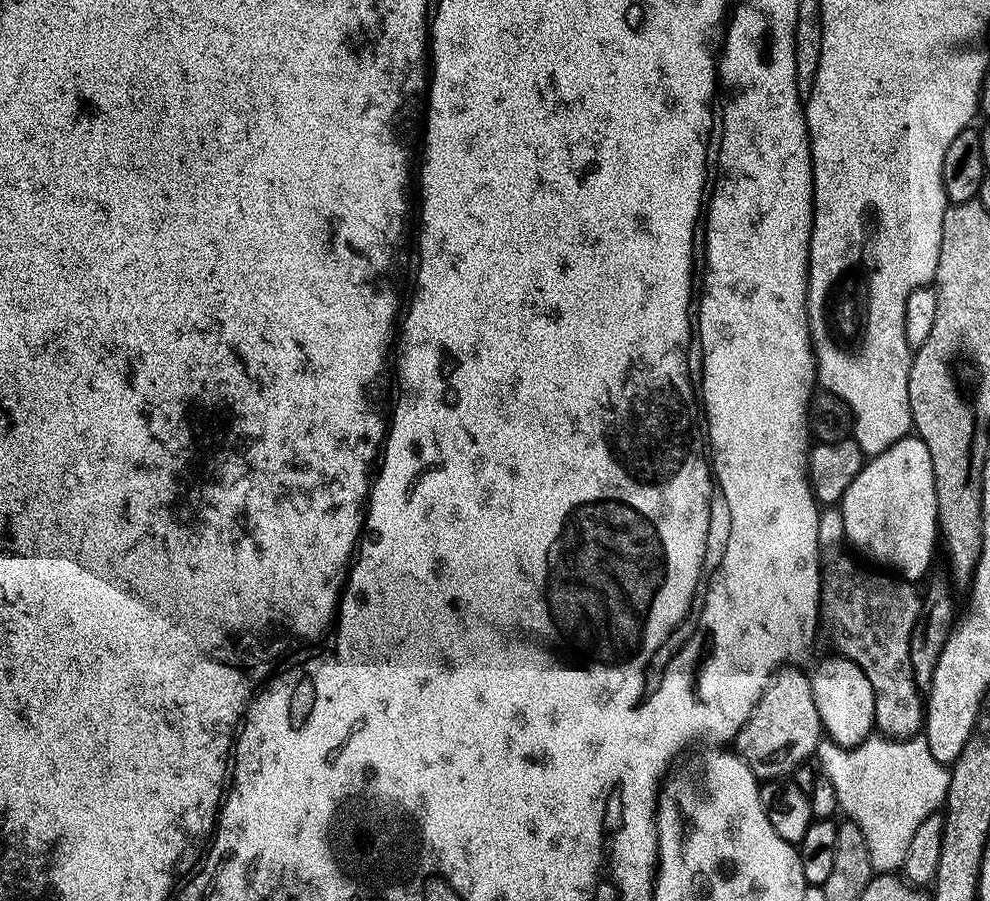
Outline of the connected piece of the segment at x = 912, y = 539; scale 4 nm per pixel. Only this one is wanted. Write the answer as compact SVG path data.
M909 434L903 440L894 442L894 446L890 446L882 454L871 457L854 478L854 482L846 486L838 510L844 523L844 540L852 543L862 555L869 556L873 565L881 564L876 566L891 570L897 577L909 582L920 582L920 579L923 581L929 575L928 567L931 566L936 552L938 556L940 507L934 486L934 466L930 462L930 450L919 436Z

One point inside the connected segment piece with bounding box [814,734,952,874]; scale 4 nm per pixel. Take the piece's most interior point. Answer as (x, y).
(888, 786)

